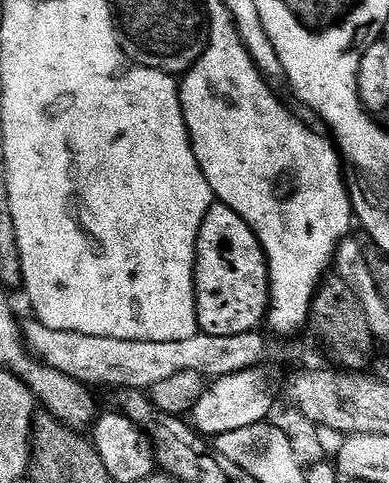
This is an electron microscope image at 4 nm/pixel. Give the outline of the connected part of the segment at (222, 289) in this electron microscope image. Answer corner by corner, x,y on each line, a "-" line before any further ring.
215,201
208,208
198,233
194,293
198,299
198,329
208,336
257,331
270,309
270,268
260,240
250,225
223,202

